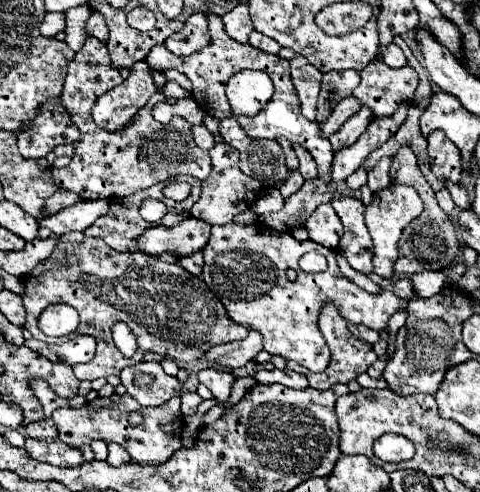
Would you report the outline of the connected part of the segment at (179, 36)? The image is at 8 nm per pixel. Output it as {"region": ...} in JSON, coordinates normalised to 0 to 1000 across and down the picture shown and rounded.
{"region":[[[410,24],[390,37],[390,45],[381,49],[381,61],[373,61],[369,69],[344,81],[344,93],[369,114],[394,114],[402,106],[415,106],[415,98],[423,98],[431,81],[435,81],[431,41],[419,24]]]}

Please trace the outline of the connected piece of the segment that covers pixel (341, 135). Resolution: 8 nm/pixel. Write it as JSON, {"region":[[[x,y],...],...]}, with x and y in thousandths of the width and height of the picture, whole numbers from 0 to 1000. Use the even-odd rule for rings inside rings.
{"region":[[[752,220],[740,236],[731,236],[694,276],[685,276],[694,293],[694,309],[706,309],[740,293],[740,285],[760,268],[769,248],[773,248],[773,228],[765,228],[765,220]]]}

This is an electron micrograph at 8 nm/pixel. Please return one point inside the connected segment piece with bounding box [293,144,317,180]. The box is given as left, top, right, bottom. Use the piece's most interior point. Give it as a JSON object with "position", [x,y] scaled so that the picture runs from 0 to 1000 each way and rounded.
{"position":[640,339]}

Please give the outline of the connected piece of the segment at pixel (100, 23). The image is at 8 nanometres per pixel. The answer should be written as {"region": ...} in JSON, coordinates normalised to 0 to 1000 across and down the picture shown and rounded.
{"region":[[[194,24],[190,37],[185,37],[185,45],[181,45],[181,73],[202,73],[206,81],[223,81],[227,77],[219,41],[215,41],[215,33],[206,33],[206,24]]]}

